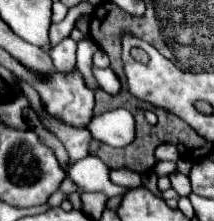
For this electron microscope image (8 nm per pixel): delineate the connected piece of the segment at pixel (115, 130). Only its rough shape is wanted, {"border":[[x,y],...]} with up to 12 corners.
{"border":[[124,108],[94,116],[88,130],[104,144],[134,140],[134,118]]}

